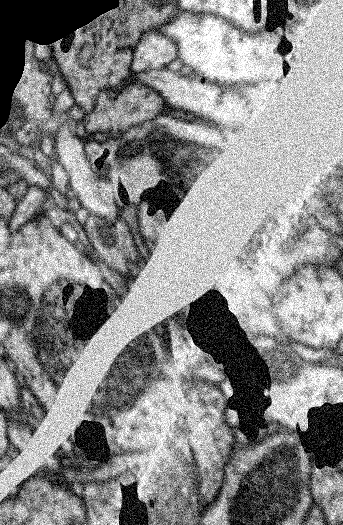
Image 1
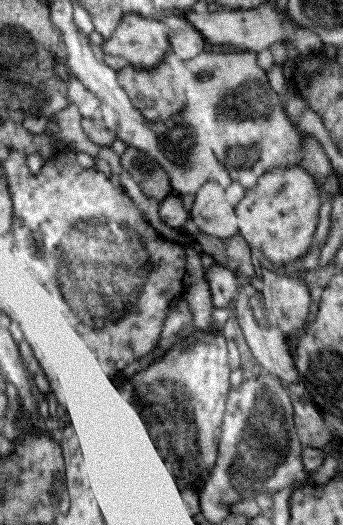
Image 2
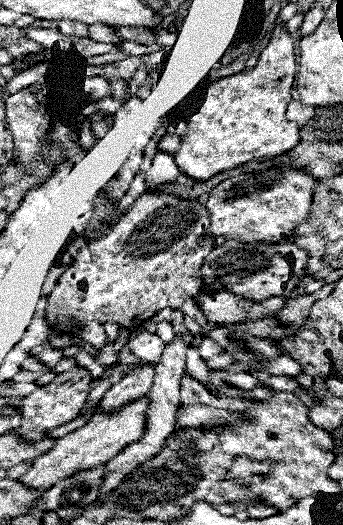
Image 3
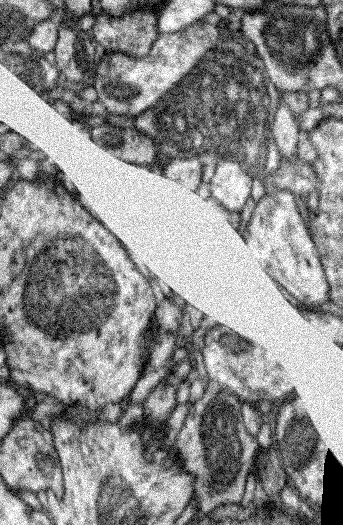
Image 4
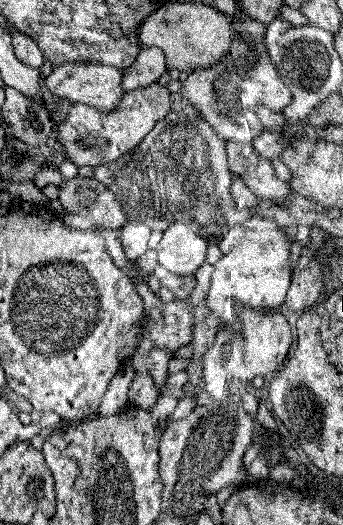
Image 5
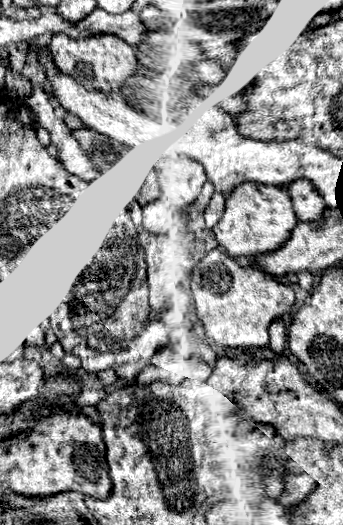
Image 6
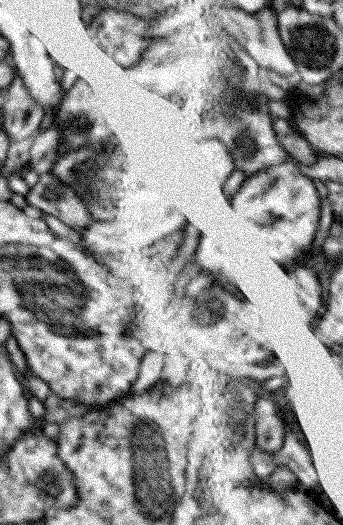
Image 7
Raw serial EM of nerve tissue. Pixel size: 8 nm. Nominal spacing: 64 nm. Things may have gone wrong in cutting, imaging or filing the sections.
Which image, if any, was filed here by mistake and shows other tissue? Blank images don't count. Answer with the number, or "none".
3

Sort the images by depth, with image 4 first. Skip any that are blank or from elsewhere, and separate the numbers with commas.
4, 5, 7, 2, 1, 6

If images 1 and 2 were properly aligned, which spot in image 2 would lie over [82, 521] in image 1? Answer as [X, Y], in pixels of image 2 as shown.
[62, 465]

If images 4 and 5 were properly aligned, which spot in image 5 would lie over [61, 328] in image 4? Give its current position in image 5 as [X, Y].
[52, 344]

